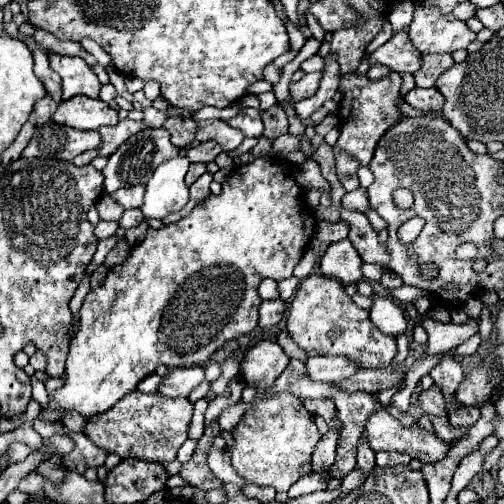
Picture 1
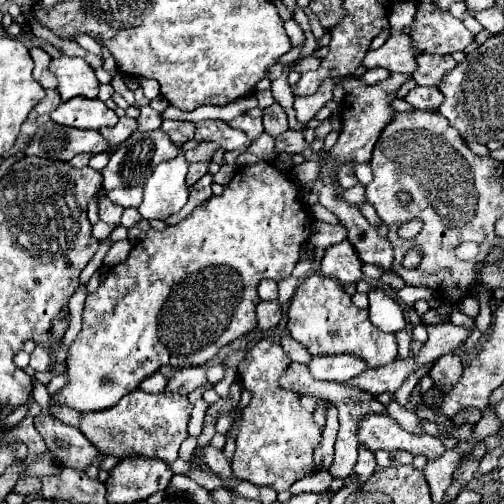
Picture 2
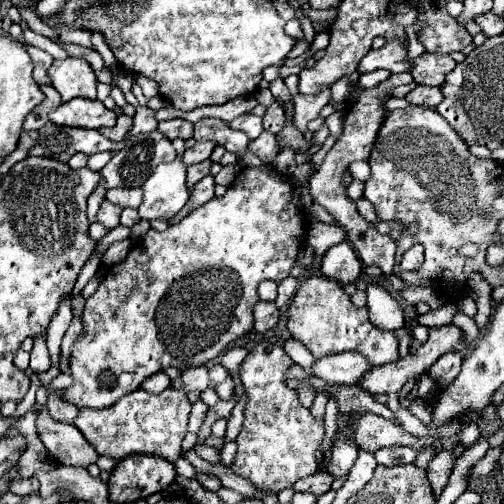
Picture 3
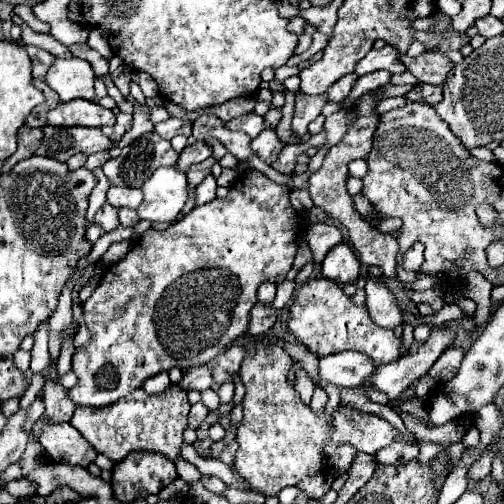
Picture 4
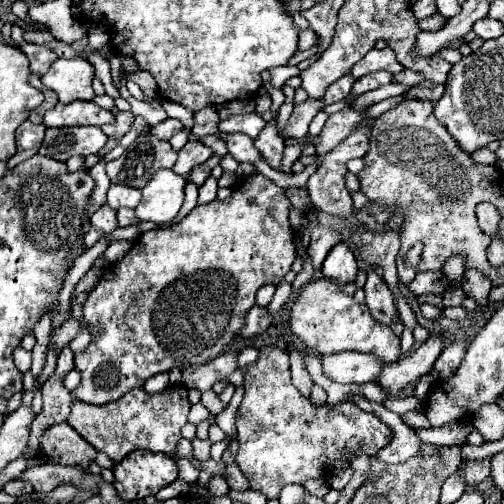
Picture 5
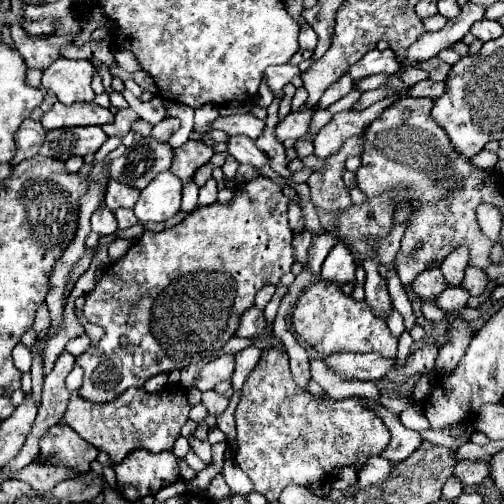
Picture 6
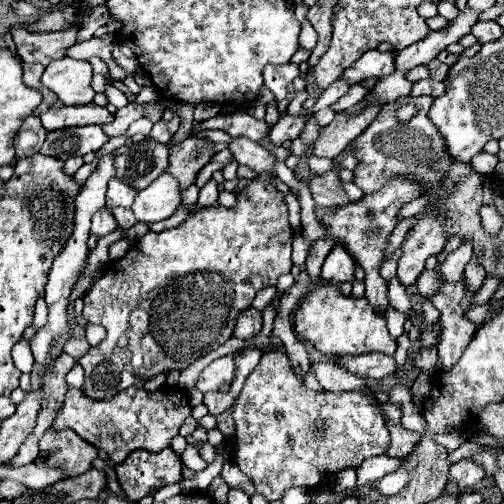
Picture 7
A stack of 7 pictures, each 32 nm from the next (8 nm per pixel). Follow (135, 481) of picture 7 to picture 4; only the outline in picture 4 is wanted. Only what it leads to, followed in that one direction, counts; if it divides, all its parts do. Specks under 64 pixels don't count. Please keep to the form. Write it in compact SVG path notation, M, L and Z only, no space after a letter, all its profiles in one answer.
M132 452L112 470L112 492L120 502L158 494L178 478L172 460L152 452Z

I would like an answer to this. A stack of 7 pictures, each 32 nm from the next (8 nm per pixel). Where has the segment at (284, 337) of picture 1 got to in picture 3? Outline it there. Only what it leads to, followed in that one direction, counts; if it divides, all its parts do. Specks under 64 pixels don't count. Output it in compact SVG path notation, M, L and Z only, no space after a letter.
M284 340L284 350L286 354L300 366L304 366L306 370L312 368L312 362L314 362L314 356L296 340Z

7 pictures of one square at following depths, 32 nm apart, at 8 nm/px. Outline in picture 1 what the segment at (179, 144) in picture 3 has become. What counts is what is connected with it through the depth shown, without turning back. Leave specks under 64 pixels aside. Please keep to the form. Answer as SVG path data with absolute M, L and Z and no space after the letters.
M176 156L154 170L152 178L148 180L144 206L140 208L146 218L164 218L186 206L190 198L188 186L184 184L188 166L190 162L186 156Z

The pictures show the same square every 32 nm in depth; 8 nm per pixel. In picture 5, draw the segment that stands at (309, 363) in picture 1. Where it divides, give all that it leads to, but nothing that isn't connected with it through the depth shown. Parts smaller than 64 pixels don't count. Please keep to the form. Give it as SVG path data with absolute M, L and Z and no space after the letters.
M338 352L322 356L322 374L338 384L364 384L376 380L384 366L374 356L362 352Z

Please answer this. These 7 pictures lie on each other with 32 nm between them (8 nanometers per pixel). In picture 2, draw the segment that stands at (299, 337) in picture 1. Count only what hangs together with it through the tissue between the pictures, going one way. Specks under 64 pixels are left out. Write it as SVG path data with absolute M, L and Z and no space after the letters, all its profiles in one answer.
M312 274L298 286L288 308L290 336L300 342L312 356L324 354L354 354L362 358L370 368L380 368L396 360L396 338L378 330L368 320L368 310L360 310L352 304L342 284L334 278Z

